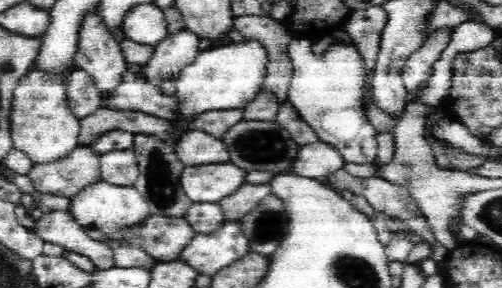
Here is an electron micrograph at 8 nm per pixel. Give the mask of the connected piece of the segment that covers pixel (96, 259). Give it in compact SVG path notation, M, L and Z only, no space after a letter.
M50 210L43 213L33 229L36 236L44 242L52 242L70 252L87 256L94 262L96 269L105 270L116 266L109 246L89 237L87 229L77 223L69 210Z

